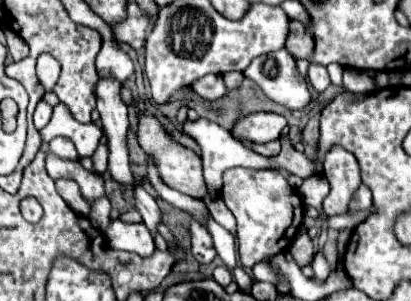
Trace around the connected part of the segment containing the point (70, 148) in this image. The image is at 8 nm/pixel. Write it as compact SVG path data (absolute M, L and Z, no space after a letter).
M64 137L52 139L52 141L48 143L48 147L50 147L50 153L58 155L60 159L72 159L72 161L78 159L78 151L76 151L74 143L68 141L68 139L64 139Z

